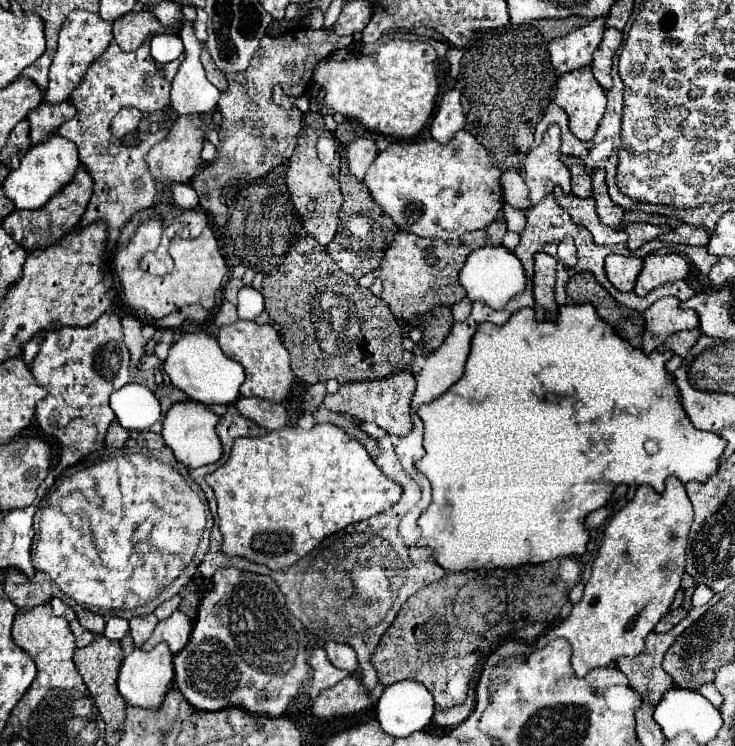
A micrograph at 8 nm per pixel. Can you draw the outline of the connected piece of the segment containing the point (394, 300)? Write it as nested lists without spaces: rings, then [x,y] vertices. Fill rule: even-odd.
[[[501,217],[495,219],[491,225],[487,225],[485,229],[479,229],[475,233],[465,233],[463,237],[453,241],[429,239],[411,235],[407,231],[399,231],[391,247],[385,251],[381,265],[377,269],[377,275],[383,281],[383,293],[379,297],[391,307],[393,315],[403,321],[419,319],[433,305],[451,307],[459,303],[467,295],[459,283],[459,271],[463,269],[469,253],[485,245],[499,245],[505,233],[507,227]]]

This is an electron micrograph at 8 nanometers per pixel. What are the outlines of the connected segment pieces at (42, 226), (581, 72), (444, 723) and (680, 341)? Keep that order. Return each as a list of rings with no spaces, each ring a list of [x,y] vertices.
[[[79,167],[75,173],[75,179],[65,185],[59,193],[55,193],[49,203],[45,203],[41,209],[35,211],[19,211],[15,209],[11,215],[7,215],[3,219],[3,229],[5,233],[9,233],[17,245],[21,245],[27,251],[35,251],[35,249],[45,249],[53,243],[57,243],[65,233],[69,233],[71,229],[75,229],[87,209],[87,203],[91,199],[93,193],[93,179],[91,175]]]
[[[589,67],[565,73],[553,99],[569,117],[569,129],[579,141],[591,141],[605,113],[605,91]]]
[[[467,697],[465,703],[457,705],[457,707],[451,707],[451,709],[445,709],[445,711],[437,711],[435,717],[433,717],[433,723],[441,725],[441,727],[455,727],[455,725],[463,723],[471,715],[471,711],[475,709],[475,699],[477,697]]]
[[[691,329],[691,331],[679,331],[679,333],[673,333],[671,337],[667,337],[667,341],[663,343],[663,347],[667,351],[671,351],[671,359],[667,361],[667,369],[669,373],[673,373],[681,361],[685,359],[685,355],[689,353],[689,349],[697,343],[697,339],[701,337],[701,331],[699,329]]]

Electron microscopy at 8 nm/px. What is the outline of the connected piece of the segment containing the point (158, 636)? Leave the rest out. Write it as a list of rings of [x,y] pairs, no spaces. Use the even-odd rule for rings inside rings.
[[[177,611],[169,619],[157,623],[153,635],[145,641],[143,649],[149,651],[157,643],[167,643],[171,653],[179,653],[187,645],[189,637],[191,637],[191,621],[189,621],[189,617],[185,613]]]

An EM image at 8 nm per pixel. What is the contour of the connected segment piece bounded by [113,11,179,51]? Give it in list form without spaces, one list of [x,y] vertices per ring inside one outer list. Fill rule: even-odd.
[[[131,11],[123,15],[121,19],[113,21],[113,39],[123,51],[135,51],[141,47],[147,35],[159,35],[159,33],[179,33],[179,27],[165,29],[157,17],[149,11]]]

